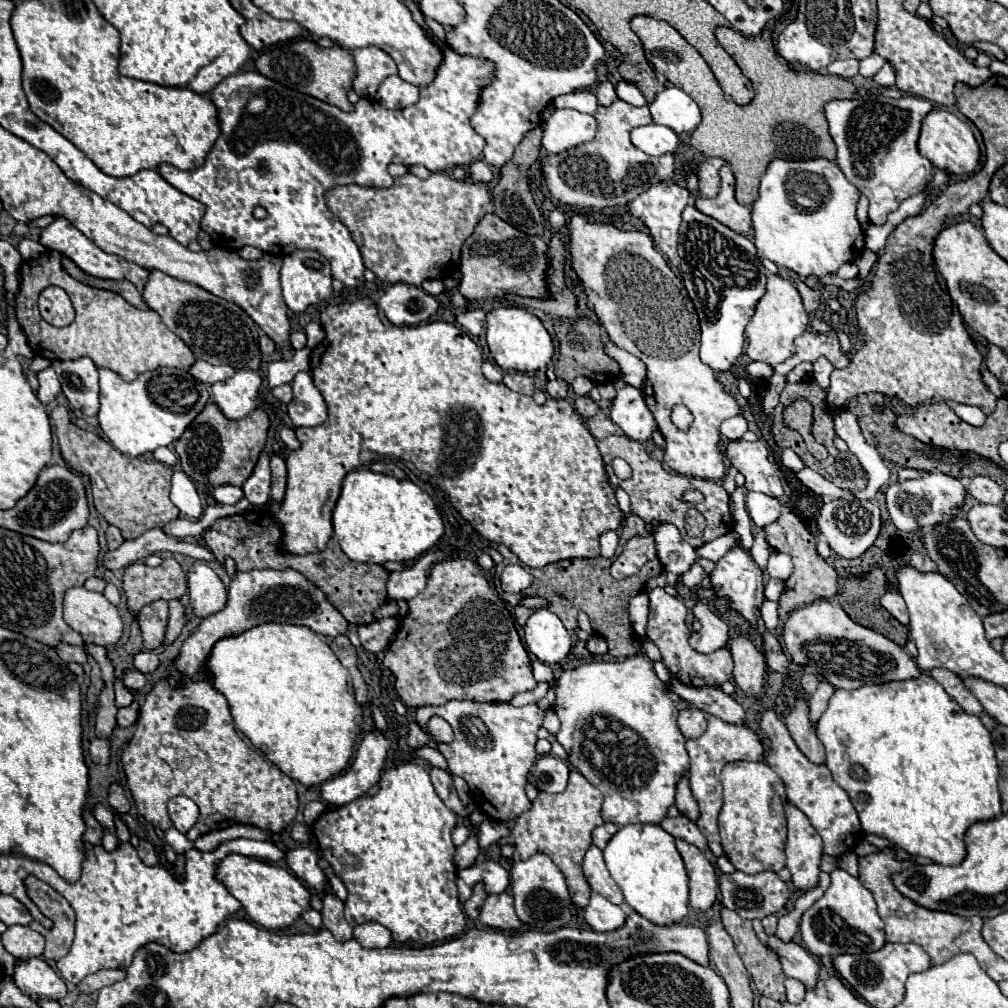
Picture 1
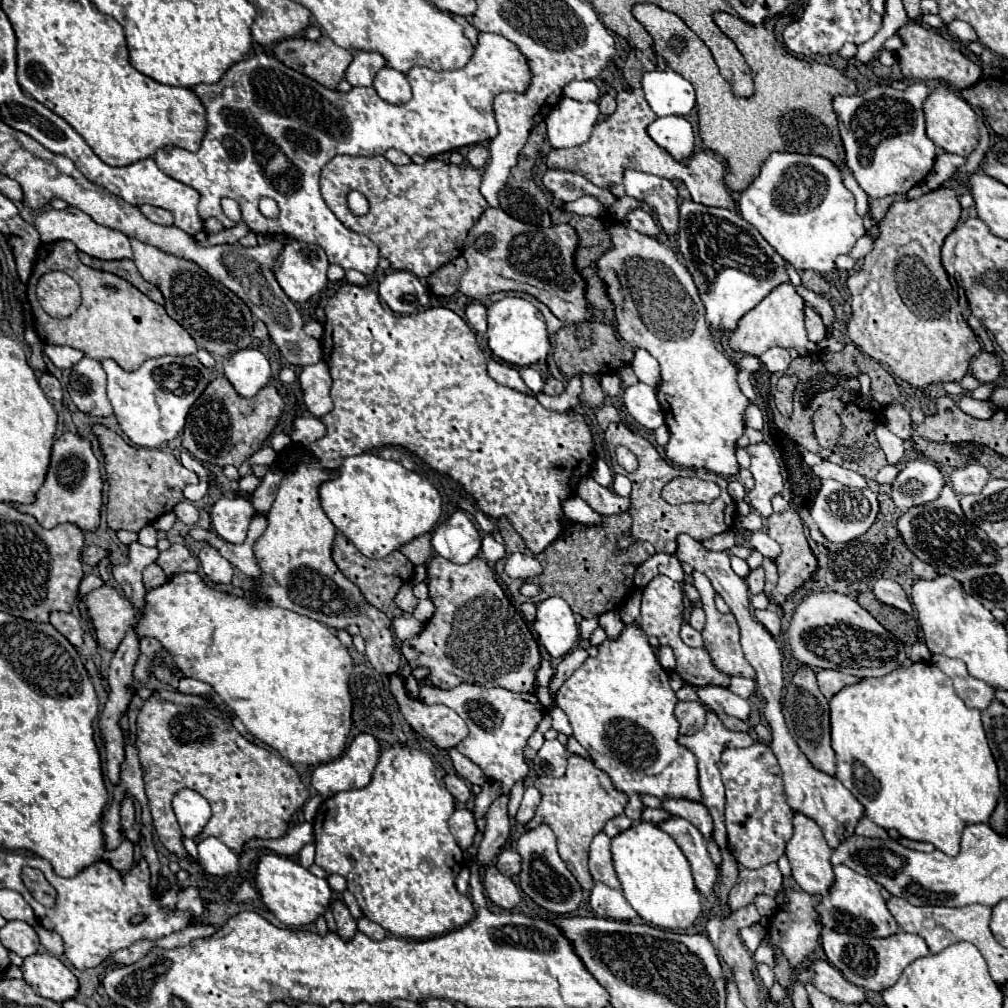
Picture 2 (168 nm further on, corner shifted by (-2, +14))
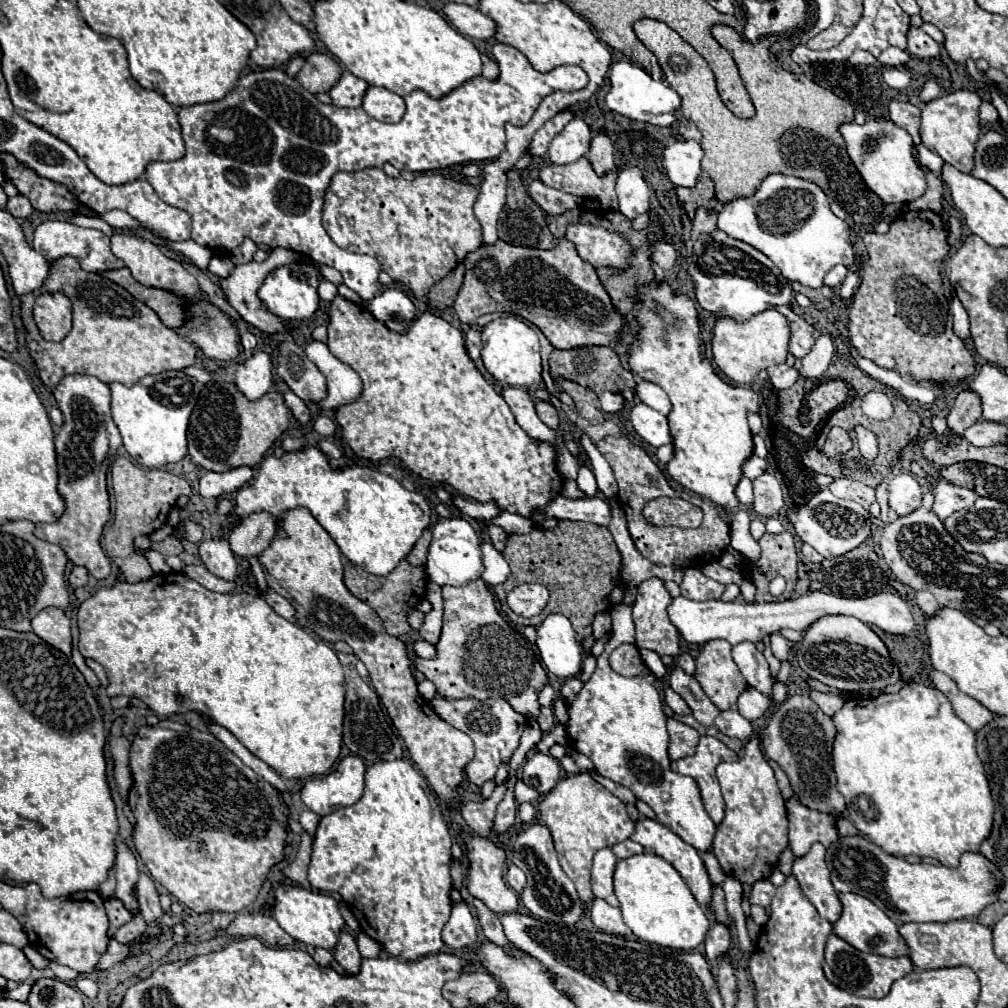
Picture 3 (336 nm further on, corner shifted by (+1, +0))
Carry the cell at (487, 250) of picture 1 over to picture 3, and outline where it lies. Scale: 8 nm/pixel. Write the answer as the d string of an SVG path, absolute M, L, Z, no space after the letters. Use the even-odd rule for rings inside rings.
M562 238L554 250L522 248L498 240L494 246L480 246L478 250L470 252L464 266L464 284L454 300L454 312L462 324L472 324L476 318L488 312L514 314L538 326L558 350L610 346L622 338L622 330L626 326L624 316L614 308L608 292L596 276L596 270L578 256L574 244L566 238ZM544 270L546 282L540 284L536 278L540 280L540 272ZM514 286L524 294L516 294L516 300L510 300L506 298L506 292L512 292ZM522 296L532 296L532 308L518 308L518 304L522 304Z

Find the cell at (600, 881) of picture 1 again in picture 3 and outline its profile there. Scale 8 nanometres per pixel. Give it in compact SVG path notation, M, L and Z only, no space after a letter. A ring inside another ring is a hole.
M602 848L596 852L592 862L592 892L596 898L606 900L610 906L618 906L614 888L612 888L612 874L616 870L618 858L610 848Z

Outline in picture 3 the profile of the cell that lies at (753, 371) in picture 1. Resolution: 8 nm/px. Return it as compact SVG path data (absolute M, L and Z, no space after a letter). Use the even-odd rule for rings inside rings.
M786 362L768 368L768 376L776 388L790 388L800 378L800 374L792 366L788 366Z

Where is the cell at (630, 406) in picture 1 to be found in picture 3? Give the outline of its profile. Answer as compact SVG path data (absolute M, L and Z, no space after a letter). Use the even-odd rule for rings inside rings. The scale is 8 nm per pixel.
M638 402L630 412L630 422L634 430L654 448L660 448L664 444L672 444L672 436L668 430L668 418L660 412L652 410L650 406Z

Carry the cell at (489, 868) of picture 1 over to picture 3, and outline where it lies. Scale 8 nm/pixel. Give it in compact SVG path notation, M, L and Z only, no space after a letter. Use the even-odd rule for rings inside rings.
M510 864L510 866L508 866L508 872L506 872L506 882L508 882L508 886L510 886L512 890L516 890L516 892L520 894L520 892L524 890L526 876L524 876L524 872L522 872L518 866Z

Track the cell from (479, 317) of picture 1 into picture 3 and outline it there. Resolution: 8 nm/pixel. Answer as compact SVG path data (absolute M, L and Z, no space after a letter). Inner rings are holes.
M468 330L466 332L466 352L472 360L478 360L480 358L480 348L482 348L482 342L480 342L480 332L478 330Z

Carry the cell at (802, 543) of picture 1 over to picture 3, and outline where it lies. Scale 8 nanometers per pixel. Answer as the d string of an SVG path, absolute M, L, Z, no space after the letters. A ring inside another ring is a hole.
M780 532L780 534L764 534L758 540L762 552L756 562L746 564L748 566L748 576L756 586L756 602L774 602L774 600L788 600L794 592L796 586L796 564L798 564L798 554L794 546L794 536L790 532ZM784 576L788 586L782 596L774 598L768 592L768 584L772 578Z

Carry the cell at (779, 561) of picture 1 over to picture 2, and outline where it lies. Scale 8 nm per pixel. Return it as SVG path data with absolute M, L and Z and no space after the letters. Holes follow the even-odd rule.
M753 532L749 544L769 560L775 560L779 556L779 544L771 536L767 536L765 532Z

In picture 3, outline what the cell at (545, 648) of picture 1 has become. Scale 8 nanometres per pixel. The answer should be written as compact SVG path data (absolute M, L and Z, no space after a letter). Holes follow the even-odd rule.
M550 614L538 626L536 646L544 666L558 678L570 678L580 674L582 648L576 642L570 620L564 614Z

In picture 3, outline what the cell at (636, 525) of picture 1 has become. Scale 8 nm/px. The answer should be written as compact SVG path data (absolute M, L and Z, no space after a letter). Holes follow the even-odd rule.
M562 520L554 530L544 532L540 528L534 528L530 534L510 534L502 554L510 564L512 574L504 584L496 586L494 592L498 594L502 610L514 624L540 626L548 614L564 614L572 622L576 638L584 640L586 636L592 634L594 614L606 612L622 602L624 596L624 582L620 578L622 556L612 540L612 534L604 526ZM524 582L542 584L550 592L550 600L546 608L540 612L540 616L528 620L516 616L506 604L506 594Z

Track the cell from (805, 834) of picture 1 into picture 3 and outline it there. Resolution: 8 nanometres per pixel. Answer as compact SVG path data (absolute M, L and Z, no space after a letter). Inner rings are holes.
M814 844L806 856L794 860L792 874L798 878L802 892L816 906L818 914L830 924L834 924L840 918L842 904L838 900L838 892L830 882L824 852L826 848L822 844Z

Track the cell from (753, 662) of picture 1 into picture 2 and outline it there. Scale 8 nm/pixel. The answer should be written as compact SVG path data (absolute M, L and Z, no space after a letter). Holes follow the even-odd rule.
M693 572L693 586L699 590L701 598L703 598L703 608L707 614L707 624L703 628L703 638L705 638L705 648L709 650L713 664L729 674L729 676L745 676L745 678L755 678L755 670L751 670L751 664L747 662L747 658L743 658L743 648L739 646L739 624L735 622L733 614L721 614L715 608L715 590L709 582L709 578L701 572Z

